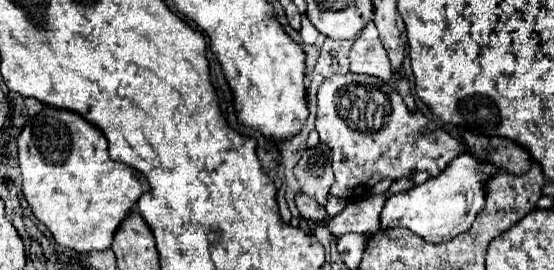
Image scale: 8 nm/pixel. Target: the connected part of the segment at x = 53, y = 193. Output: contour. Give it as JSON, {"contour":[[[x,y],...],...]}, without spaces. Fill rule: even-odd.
{"contour":[[[46,107],[42,113],[30,119],[28,127],[22,129],[18,137],[18,153],[22,171],[22,193],[32,213],[50,229],[58,245],[74,249],[78,253],[110,249],[120,223],[134,209],[140,195],[144,191],[150,191],[150,183],[142,175],[110,159],[108,141],[100,133],[100,129],[72,111]]]}

